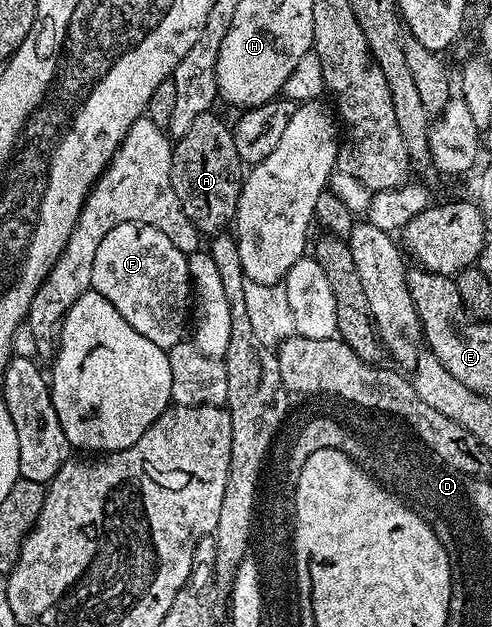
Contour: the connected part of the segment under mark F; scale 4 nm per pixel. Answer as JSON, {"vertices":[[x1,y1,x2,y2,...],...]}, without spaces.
{"vertices":[[125,222,121,226,113,226,105,238,101,238,101,246,97,246,97,255,93,257,93,274,91,286,100,292,113,306,117,306,117,314,156,346,170,349,184,339,183,331,189,328,189,309,192,307,191,275,187,265,188,253,177,250,169,238,161,230,151,224,134,224]]}

